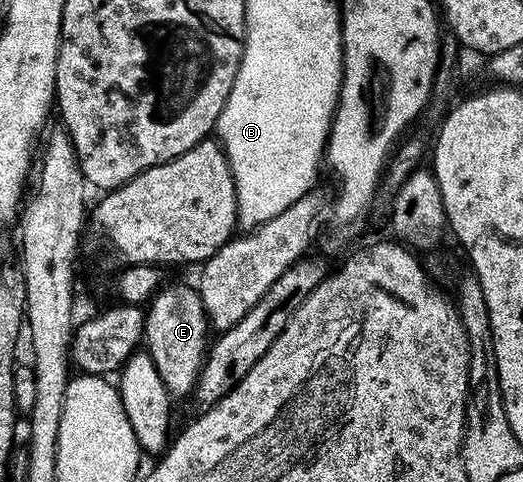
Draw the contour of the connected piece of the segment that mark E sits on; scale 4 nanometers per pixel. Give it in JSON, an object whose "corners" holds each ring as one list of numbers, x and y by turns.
{"corners":[[169,285,153,294,145,309,145,340,147,352,155,363,165,386,174,398,188,398,197,388,197,377,205,366,211,345,211,326,196,288,189,285]]}

